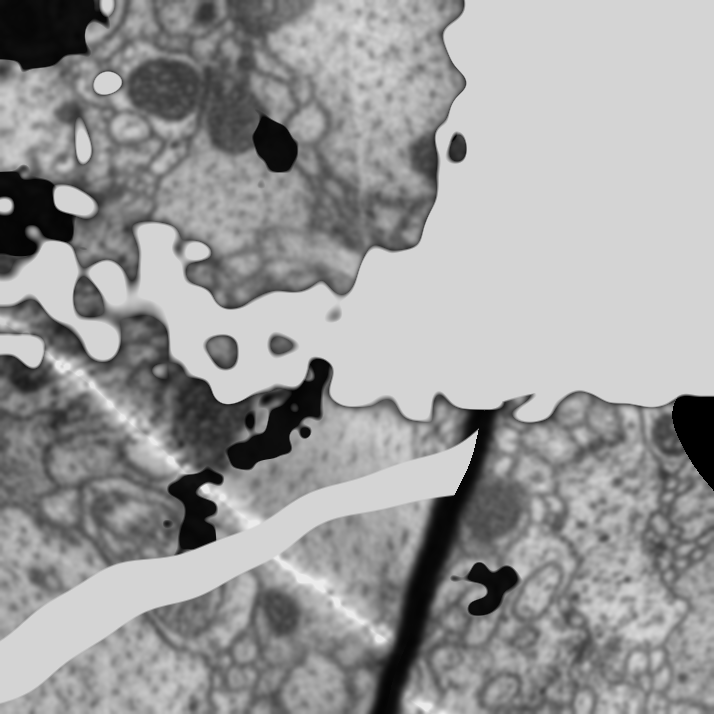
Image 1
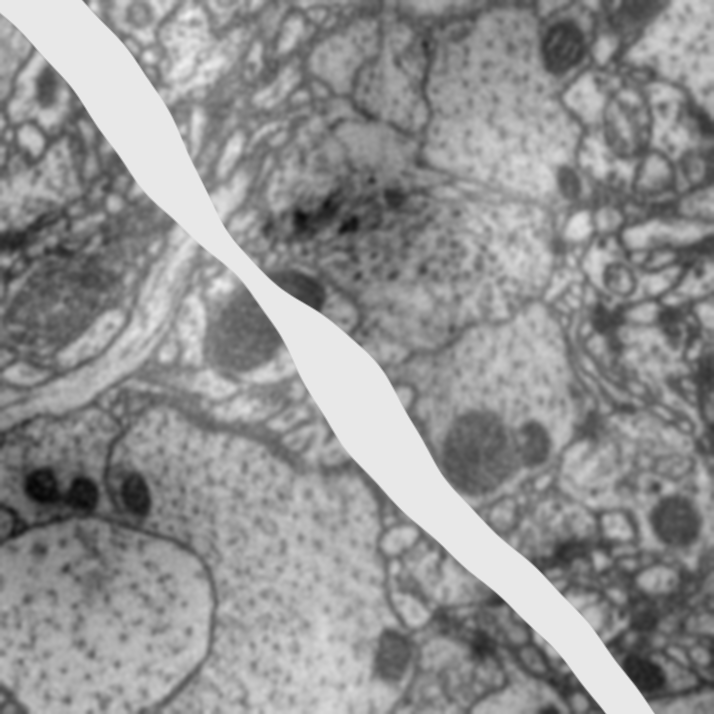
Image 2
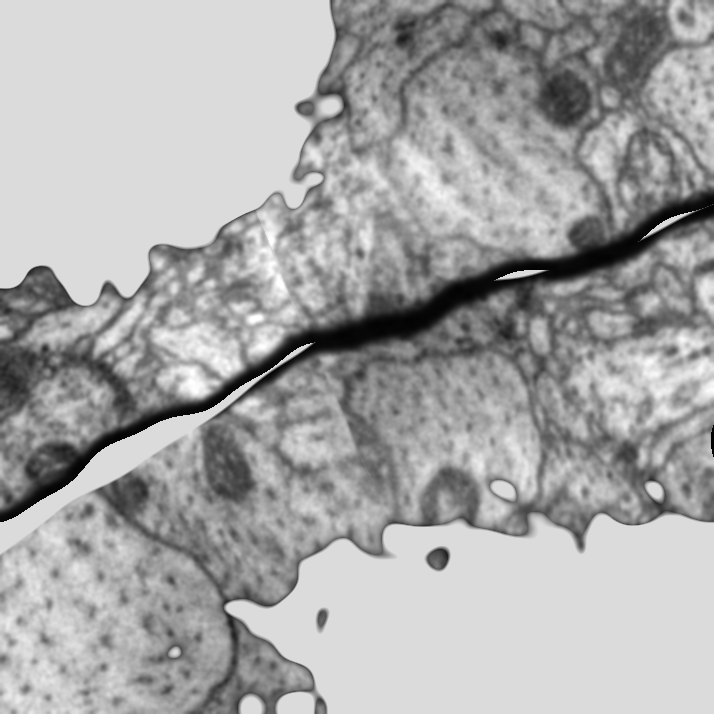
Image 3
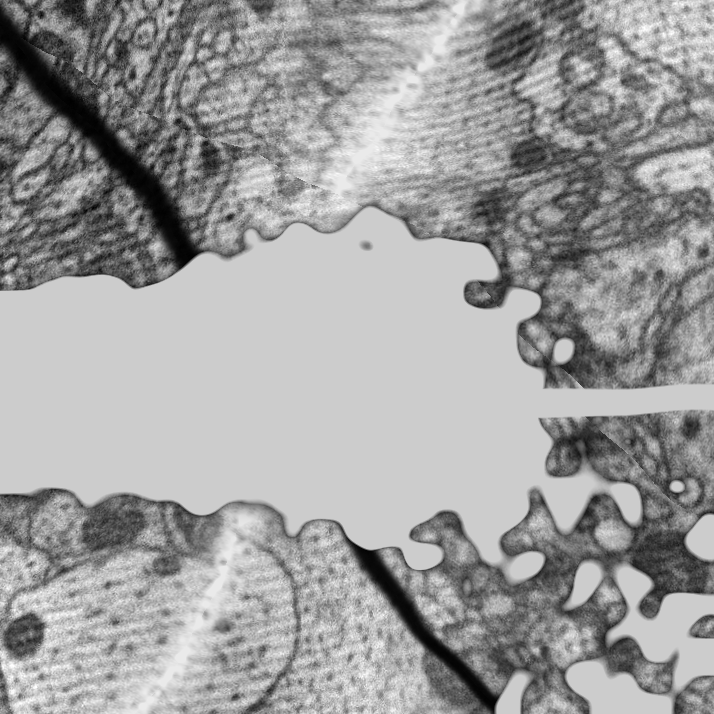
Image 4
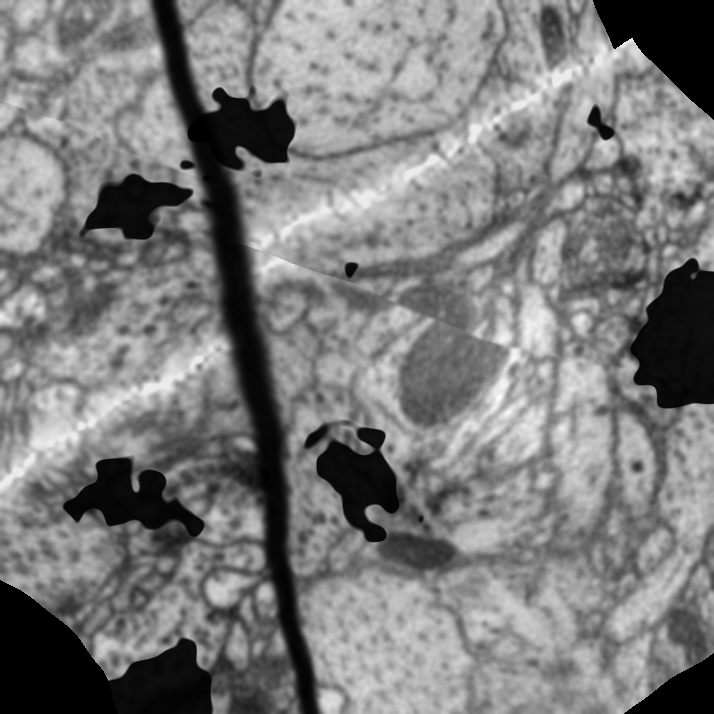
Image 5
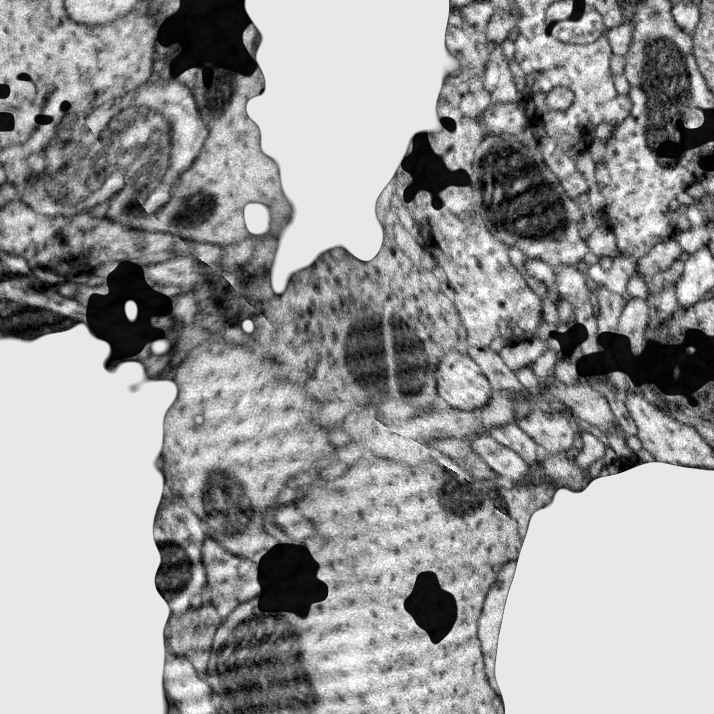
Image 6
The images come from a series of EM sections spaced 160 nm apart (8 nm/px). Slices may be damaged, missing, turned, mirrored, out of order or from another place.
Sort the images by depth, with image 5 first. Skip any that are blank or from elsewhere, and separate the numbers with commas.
5, 2, 4, 3, 6, 1

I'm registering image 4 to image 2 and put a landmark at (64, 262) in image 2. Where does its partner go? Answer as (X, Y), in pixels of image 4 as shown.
(120, 240)

